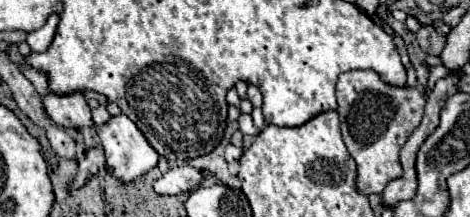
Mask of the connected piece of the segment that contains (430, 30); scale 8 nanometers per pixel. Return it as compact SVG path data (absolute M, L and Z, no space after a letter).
M424 25L416 33L416 41L418 41L418 45L420 45L420 49L424 53L428 53L428 55L440 55L442 53L442 47L446 43L446 37L438 35L432 25Z

